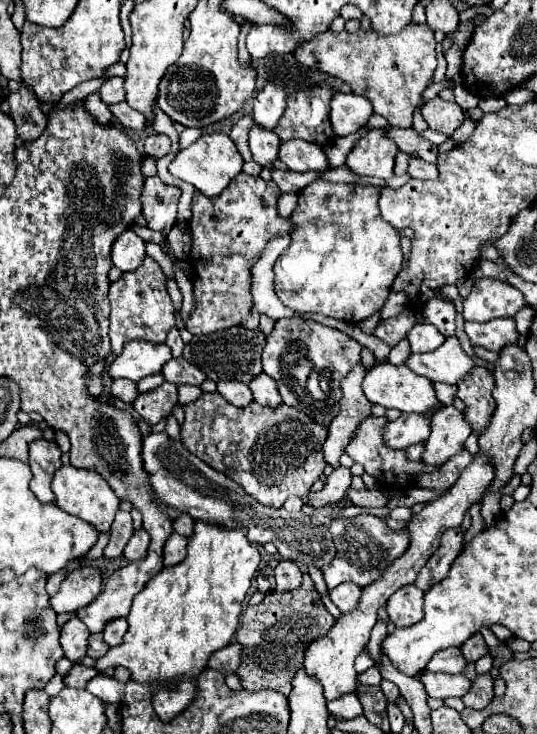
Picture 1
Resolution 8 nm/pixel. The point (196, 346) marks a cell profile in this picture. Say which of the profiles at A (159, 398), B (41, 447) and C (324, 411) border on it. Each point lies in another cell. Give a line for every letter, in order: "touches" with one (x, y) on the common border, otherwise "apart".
A: apart
B: apart
C: touches (261, 354)

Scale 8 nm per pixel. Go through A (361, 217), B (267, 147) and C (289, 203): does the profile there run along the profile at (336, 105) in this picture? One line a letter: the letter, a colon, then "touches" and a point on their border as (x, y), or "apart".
A: apart
B: apart
C: apart

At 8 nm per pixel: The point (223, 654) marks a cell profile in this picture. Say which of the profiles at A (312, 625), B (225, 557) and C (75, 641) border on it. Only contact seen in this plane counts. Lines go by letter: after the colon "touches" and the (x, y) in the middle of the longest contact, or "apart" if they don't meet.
A: touches (240, 652)
B: touches (216, 650)
C: apart

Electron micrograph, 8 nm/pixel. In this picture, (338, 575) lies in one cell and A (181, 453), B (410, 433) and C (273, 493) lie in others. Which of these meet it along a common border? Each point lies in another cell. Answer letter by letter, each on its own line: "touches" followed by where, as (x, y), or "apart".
A: touches (333, 546)
B: apart
C: apart

